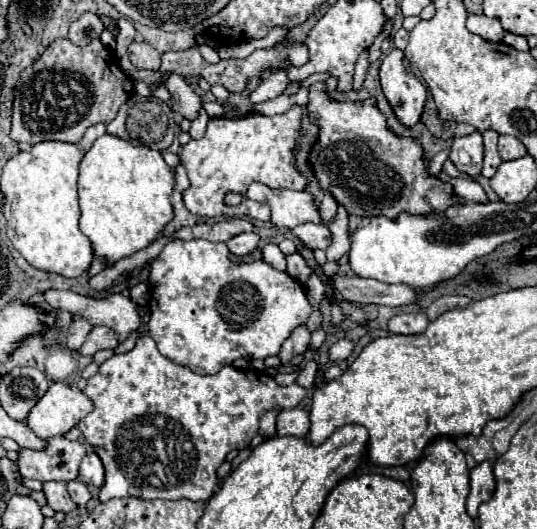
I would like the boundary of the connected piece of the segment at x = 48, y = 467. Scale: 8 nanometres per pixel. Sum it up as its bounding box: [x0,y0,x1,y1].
[18,436,86,482]

